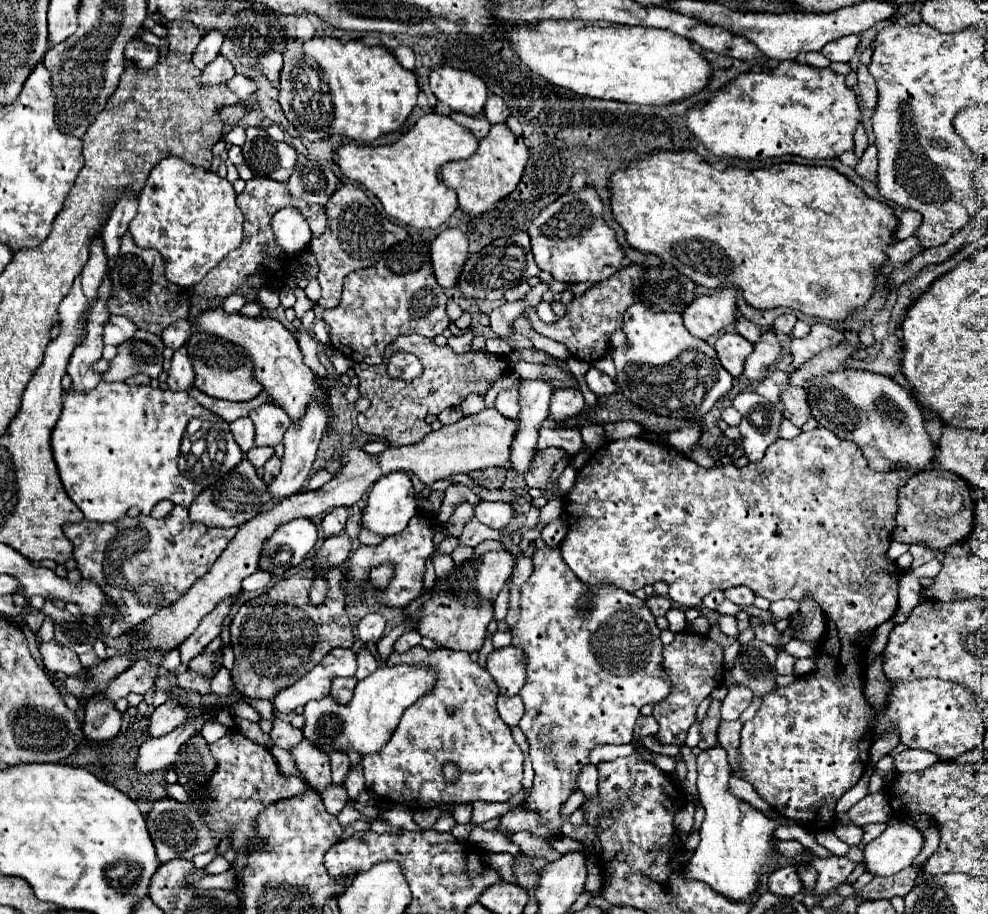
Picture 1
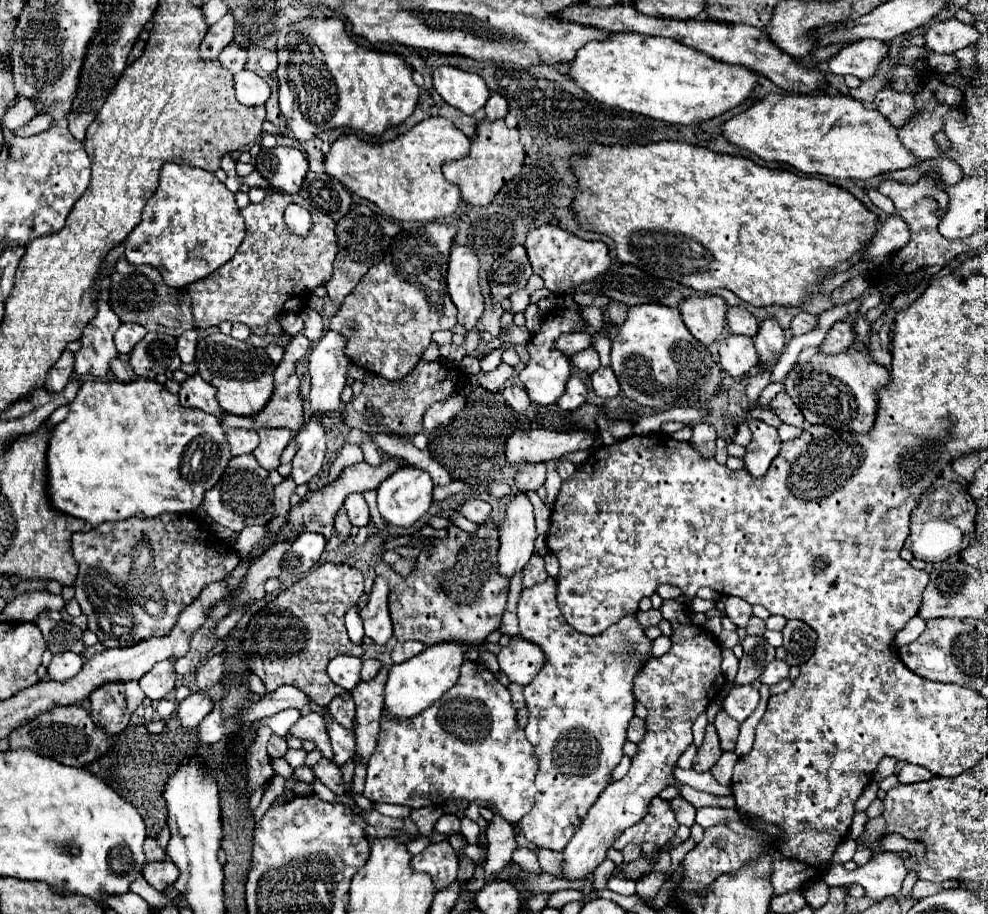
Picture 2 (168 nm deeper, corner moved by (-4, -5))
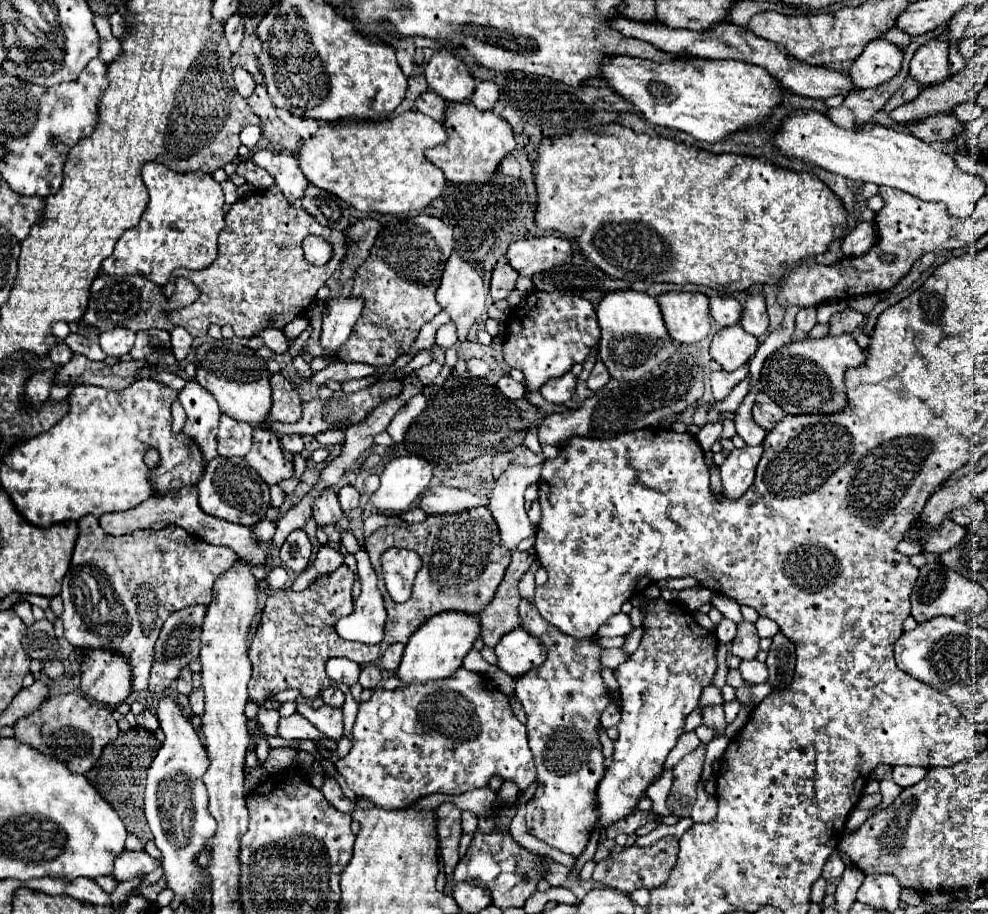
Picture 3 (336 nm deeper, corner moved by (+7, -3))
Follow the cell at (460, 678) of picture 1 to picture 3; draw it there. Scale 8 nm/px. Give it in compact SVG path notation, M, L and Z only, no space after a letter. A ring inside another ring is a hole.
M466 668L456 670L452 678L440 682L376 690L370 700L360 704L354 724L354 746L348 756L336 762L336 768L358 798L370 800L382 810L406 808L414 800L434 792L464 794L468 790L486 788L496 774L502 782L514 782L518 790L526 790L536 780L526 726L516 720L508 696L502 694L488 676Z

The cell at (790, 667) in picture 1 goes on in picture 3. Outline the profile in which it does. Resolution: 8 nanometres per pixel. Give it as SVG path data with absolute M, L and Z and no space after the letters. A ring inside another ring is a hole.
M748 660L748 662L740 664L740 674L746 682L760 684L768 678L768 666L764 662L758 662L758 660Z

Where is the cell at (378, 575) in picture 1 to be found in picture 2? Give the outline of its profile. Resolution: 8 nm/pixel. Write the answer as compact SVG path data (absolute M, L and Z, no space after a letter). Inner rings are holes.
M483 522L477 526L475 532L465 532L457 526L447 528L447 538L419 538L413 540L411 536L391 536L385 540L381 554L375 560L375 574L383 576L389 580L389 610L391 610L391 620L393 620L393 634L399 642L405 640L417 640L423 642L425 646L433 646L439 642L467 642L467 644L481 644L485 638L499 628L501 616L505 612L505 602L507 602L507 592L509 592L509 578L501 576L497 566L497 550L499 550L499 530L495 522ZM429 544L425 552L421 552L421 560L417 560L417 570L411 572L407 578L397 576L385 562L383 562L383 552L399 548L399 546L409 546L409 548L419 548Z

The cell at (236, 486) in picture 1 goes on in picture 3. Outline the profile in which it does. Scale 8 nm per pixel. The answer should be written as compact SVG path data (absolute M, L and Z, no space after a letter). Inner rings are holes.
M216 456L212 462L208 462L206 472L196 488L198 488L200 508L206 514L222 518L226 522L254 526L266 516L266 510L270 508L268 484L256 474L256 470L252 470L252 466L248 466L244 458Z

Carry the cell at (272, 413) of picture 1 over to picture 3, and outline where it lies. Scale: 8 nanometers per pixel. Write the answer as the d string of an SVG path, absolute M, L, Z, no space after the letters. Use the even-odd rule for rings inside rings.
M254 430L254 444L246 454L246 462L262 476L266 484L278 484L294 474L294 466L284 460L278 436L272 430Z

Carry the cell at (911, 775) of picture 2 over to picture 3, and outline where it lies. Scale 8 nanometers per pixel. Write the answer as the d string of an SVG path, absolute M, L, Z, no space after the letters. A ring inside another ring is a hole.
M894 766L892 768L892 780L902 788L908 788L908 786L920 782L924 776L926 776L924 768L912 768L912 766Z

